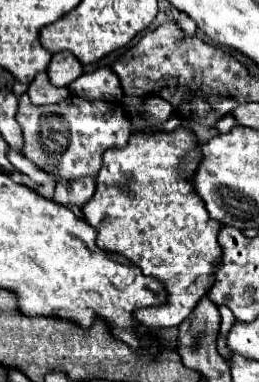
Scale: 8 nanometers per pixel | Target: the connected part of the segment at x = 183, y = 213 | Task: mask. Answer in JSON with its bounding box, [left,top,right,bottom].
[81,127,221,331]

